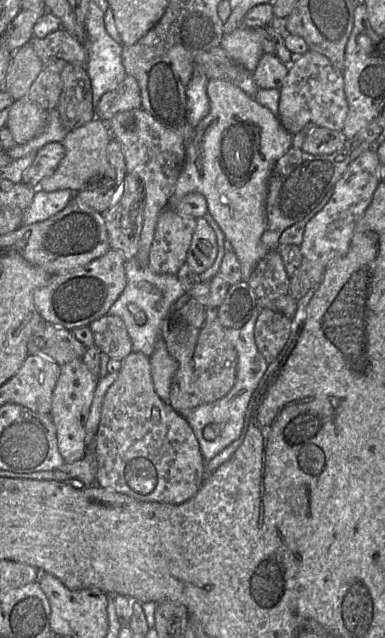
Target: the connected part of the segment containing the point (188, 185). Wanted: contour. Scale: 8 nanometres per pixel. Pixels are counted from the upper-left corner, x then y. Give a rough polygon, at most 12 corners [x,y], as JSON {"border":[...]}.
{"border":[[230,82],[186,143],[169,206],[202,194],[248,282],[293,135]]}

